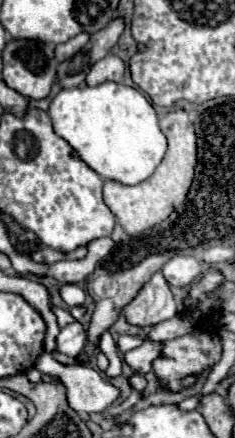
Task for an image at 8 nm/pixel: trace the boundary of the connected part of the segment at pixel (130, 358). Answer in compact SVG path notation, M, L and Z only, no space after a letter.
M145 340L139 348L135 348L135 350L125 354L125 362L131 366L133 372L147 374L147 372L153 370L151 364L159 356L163 356L163 344L161 342L153 342L153 340Z

